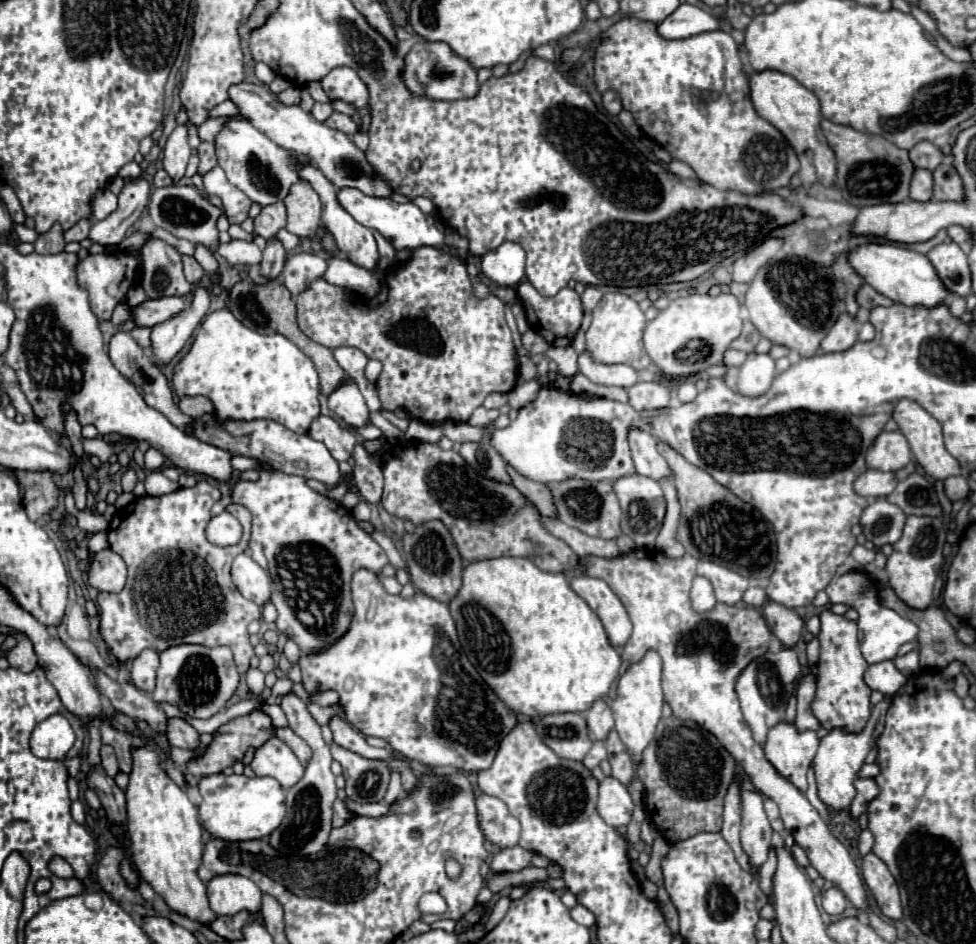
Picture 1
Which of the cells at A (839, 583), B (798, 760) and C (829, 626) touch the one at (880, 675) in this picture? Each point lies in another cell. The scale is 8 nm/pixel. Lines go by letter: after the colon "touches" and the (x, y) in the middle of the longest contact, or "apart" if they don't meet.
A: touches (881, 661)
B: apart
C: touches (864, 678)

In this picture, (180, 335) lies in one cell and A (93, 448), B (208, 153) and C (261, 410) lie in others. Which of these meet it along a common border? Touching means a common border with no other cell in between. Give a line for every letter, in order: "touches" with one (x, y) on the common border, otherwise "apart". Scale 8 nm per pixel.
A: apart
B: apart
C: touches (197, 327)

